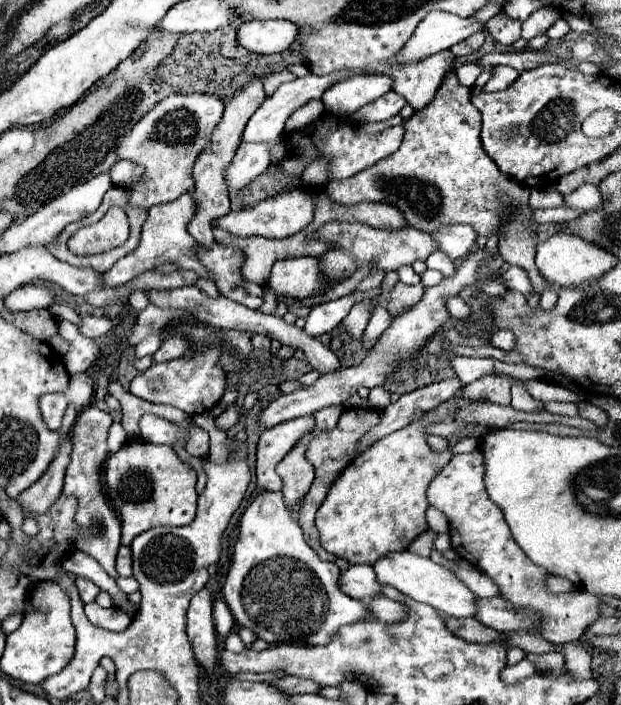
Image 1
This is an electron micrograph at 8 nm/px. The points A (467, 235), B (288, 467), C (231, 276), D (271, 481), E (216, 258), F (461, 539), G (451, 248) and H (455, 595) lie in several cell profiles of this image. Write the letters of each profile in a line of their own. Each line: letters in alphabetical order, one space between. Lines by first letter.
A G
B
C E
D
F
H

